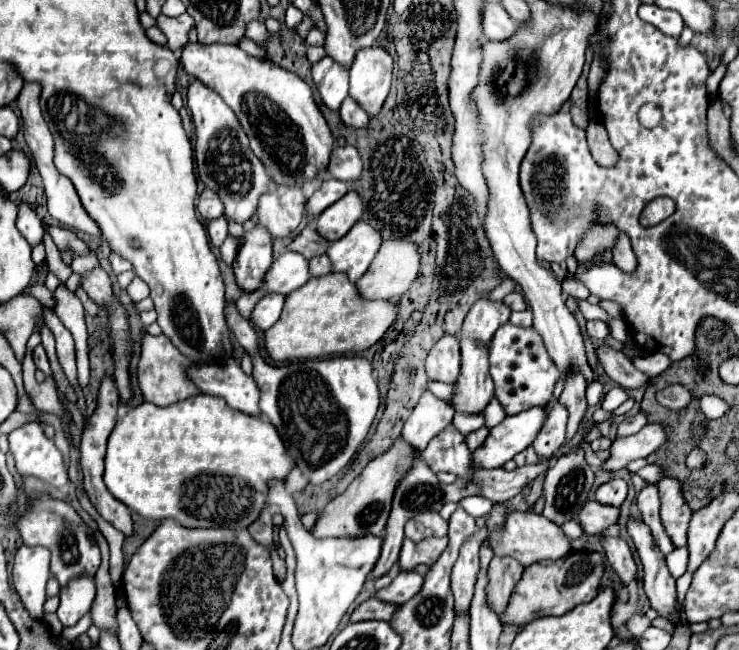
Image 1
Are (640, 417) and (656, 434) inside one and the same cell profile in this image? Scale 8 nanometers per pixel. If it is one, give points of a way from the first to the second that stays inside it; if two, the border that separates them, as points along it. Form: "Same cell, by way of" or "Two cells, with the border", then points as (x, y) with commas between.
Two cells, with the border (618, 436), (633, 435), (634, 433), (640, 431), (640, 429), (642, 429), (642, 427), (644, 427), (644, 425), (647, 425), (649, 422)

